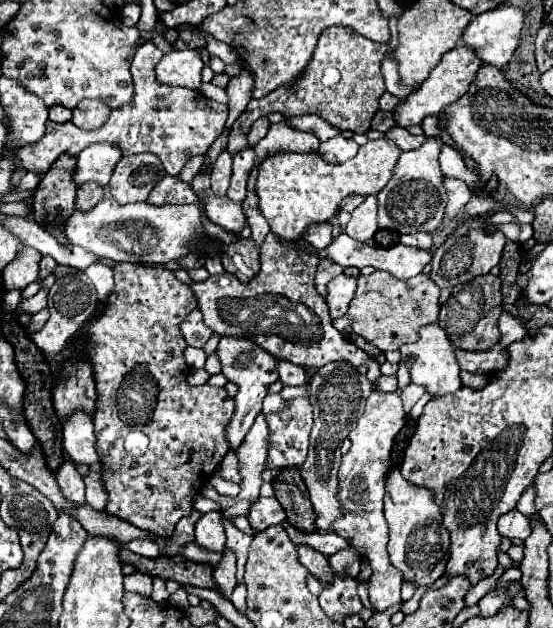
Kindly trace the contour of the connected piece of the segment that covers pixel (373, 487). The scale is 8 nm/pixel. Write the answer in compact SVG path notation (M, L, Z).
M373 390L371 396L367 398L365 404L365 412L357 422L357 428L351 430L349 440L351 440L351 448L349 452L343 456L341 460L341 468L339 468L339 502L343 508L343 518L335 522L335 532L343 538L347 538L351 542L351 546L355 546L361 554L365 554L369 558L371 564L371 578L369 578L369 602L371 608L375 612L383 612L389 606L397 606L401 604L401 584L403 584L403 576L399 570L393 568L393 564L389 562L389 554L387 554L387 542L389 542L389 532L387 532L387 522L383 516L383 494L385 494L385 480L387 480L387 470L389 470L389 454L393 448L393 438L397 436L397 432L403 428L405 424L405 410L401 406L401 398L397 392L377 392Z

